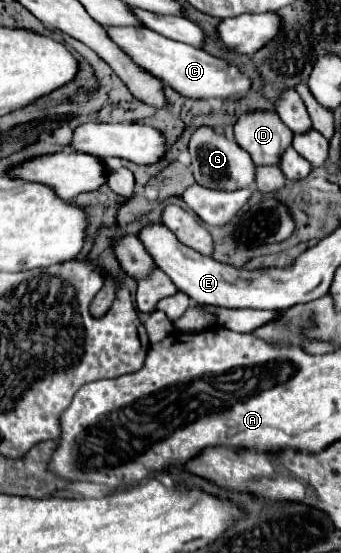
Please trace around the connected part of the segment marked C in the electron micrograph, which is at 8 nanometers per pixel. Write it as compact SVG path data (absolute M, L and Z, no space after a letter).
M104 25L104 31L138 67L156 75L164 85L176 89L178 93L186 97L194 97L194 99L234 97L238 99L238 97L244 97L250 87L248 79L234 65L228 65L226 61L216 59L198 47L184 45L180 41L162 37L160 33L154 33L146 27L108 27Z

